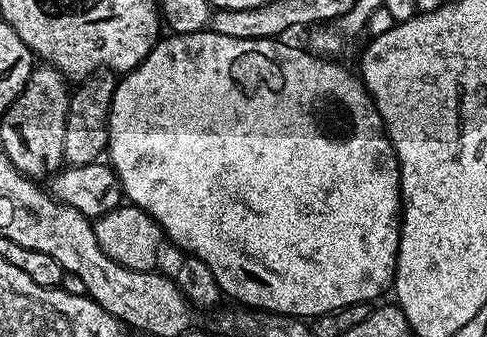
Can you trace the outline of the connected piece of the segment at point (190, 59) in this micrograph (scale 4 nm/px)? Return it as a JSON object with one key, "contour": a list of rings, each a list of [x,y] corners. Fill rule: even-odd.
{"contour":[[[204,28],[204,29],[202,29],[202,30],[198,30],[198,31],[197,31],[197,32],[193,32],[193,33],[192,33],[192,34],[176,34],[176,33],[172,33],[172,34],[171,34],[171,35],[170,35],[170,37],[171,37],[171,38],[167,38],[167,36],[163,36],[163,37],[160,37],[160,39],[159,39],[159,41],[158,41],[158,42],[156,42],[156,43],[155,43],[155,46],[154,46],[154,48],[153,48],[153,49],[151,49],[151,51],[150,51],[150,52],[149,52],[149,56],[147,56],[147,57],[146,57],[146,58],[145,58],[145,60],[144,60],[144,61],[143,61],[143,62],[142,62],[142,63],[141,63],[141,64],[140,64],[140,66],[138,66],[138,68],[136,68],[136,70],[128,70],[128,71],[126,71],[126,73],[124,73],[124,74],[123,74],[123,75],[122,75],[122,77],[120,77],[120,78],[119,78],[119,79],[118,79],[118,82],[117,82],[117,85],[116,85],[116,87],[115,87],[115,94],[114,94],[114,96],[112,96],[112,98],[111,98],[111,115],[110,115],[110,116],[109,116],[109,120],[108,120],[108,121],[107,121],[107,148],[106,148],[106,151],[105,151],[105,154],[106,154],[106,157],[107,157],[107,158],[108,158],[108,159],[109,159],[109,165],[110,165],[110,167],[111,167],[111,169],[112,169],[112,170],[114,170],[114,172],[115,172],[115,175],[116,175],[116,176],[117,176],[117,177],[119,177],[119,184],[120,184],[120,186],[122,186],[122,188],[123,188],[123,196],[124,196],[124,199],[126,199],[126,201],[127,201],[127,202],[128,202],[128,203],[130,203],[130,205],[133,205],[133,206],[139,206],[139,207],[141,207],[141,208],[142,208],[142,209],[143,209],[143,210],[144,210],[144,211],[145,211],[145,212],[149,212],[149,216],[153,216],[153,220],[154,220],[154,221],[155,221],[155,222],[156,222],[156,224],[157,224],[157,225],[158,225],[158,226],[159,226],[159,228],[160,228],[160,230],[162,230],[162,231],[163,231],[163,233],[164,233],[164,235],[166,235],[166,237],[167,237],[167,238],[168,238],[168,239],[170,239],[170,241],[171,241],[171,238],[172,238],[172,240],[173,240],[173,241],[175,241],[175,242],[176,242],[176,244],[177,244],[177,245],[179,245],[179,246],[180,246],[180,248],[181,248],[181,249],[183,249],[183,250],[187,250],[187,251],[183,251],[183,252],[186,252],[186,253],[187,253],[187,254],[188,254],[188,255],[190,255],[190,257],[192,257],[192,258],[200,258],[200,259],[201,259],[201,260],[205,260],[205,264],[209,264],[209,268],[213,268],[213,276],[217,276],[217,284],[218,284],[218,285],[219,285],[219,288],[220,288],[220,291],[222,291],[222,293],[223,293],[223,294],[224,294],[224,295],[226,295],[226,297],[227,297],[227,294],[228,294],[228,296],[229,296],[229,297],[231,297],[231,298],[236,298],[236,300],[237,300],[237,301],[239,301],[239,302],[236,302],[236,303],[238,303],[238,305],[239,305],[239,306],[240,306],[240,307],[243,307],[243,308],[250,308],[250,309],[253,309],[253,310],[262,310],[262,311],[264,311],[264,312],[266,312],[266,313],[268,313],[268,314],[288,314],[288,316],[289,316],[289,317],[290,317],[290,318],[297,318],[297,319],[300,319],[300,320],[310,320],[310,319],[312,319],[312,318],[316,318],[316,316],[317,316],[317,315],[318,315],[318,314],[324,314],[324,313],[325,313],[325,312],[333,312],[333,311],[334,311],[334,310],[336,310],[336,309],[337,309],[337,308],[345,308],[345,307],[346,307],[346,306],[348,306],[348,305],[349,305],[349,304],[357,304],[357,303],[358,303],[358,302],[365,302],[365,303],[368,303],[368,304],[371,304],[371,303],[374,303],[374,302],[375,302],[375,301],[376,301],[376,300],[379,300],[379,299],[375,299],[375,300],[374,300],[374,298],[379,298],[379,297],[381,297],[381,296],[382,296],[382,294],[383,294],[383,293],[385,293],[385,292],[386,292],[386,290],[387,290],[387,293],[388,293],[388,290],[389,290],[389,287],[390,287],[390,286],[391,286],[391,285],[392,285],[392,283],[394,283],[394,281],[395,281],[395,265],[396,265],[396,264],[397,264],[397,252],[398,252],[398,251],[399,251],[399,219],[400,219],[400,217],[401,217],[401,199],[400,199],[400,197],[399,197],[399,161],[398,161],[398,160],[397,160],[397,156],[396,156],[396,155],[395,155],[395,148],[394,148],[394,146],[393,146],[393,144],[392,144],[392,143],[391,143],[391,138],[390,138],[390,136],[389,136],[389,135],[388,135],[388,134],[387,134],[387,128],[386,128],[386,126],[384,126],[384,125],[383,125],[383,117],[382,117],[382,115],[380,115],[380,114],[379,114],[379,109],[378,109],[378,107],[376,107],[376,106],[375,106],[375,101],[374,101],[374,100],[372,100],[372,99],[371,99],[371,93],[370,93],[370,92],[368,92],[368,90],[367,90],[367,87],[366,87],[366,86],[364,86],[364,84],[363,84],[363,80],[362,80],[362,77],[360,77],[360,75],[359,75],[359,74],[358,74],[358,73],[355,73],[355,72],[352,72],[352,74],[350,74],[350,72],[349,72],[349,71],[347,71],[347,70],[346,70],[346,68],[345,68],[345,67],[343,67],[343,66],[342,66],[342,64],[341,64],[341,63],[339,63],[339,60],[332,60],[332,59],[331,59],[331,58],[330,58],[330,57],[327,57],[327,56],[320,56],[320,55],[317,55],[317,54],[312,54],[312,53],[311,53],[311,51],[310,51],[310,49],[307,49],[307,48],[303,48],[303,50],[298,50],[298,48],[297,48],[297,47],[295,47],[295,46],[290,46],[290,44],[289,44],[289,43],[287,43],[287,42],[283,42],[283,41],[287,41],[287,40],[276,40],[276,39],[274,39],[274,38],[266,38],[266,39],[265,39],[265,40],[237,40],[237,39],[236,39],[236,38],[230,38],[230,37],[229,37],[229,36],[221,36],[221,35],[220,35],[220,34],[218,34],[218,33],[217,33],[217,32],[213,32],[213,31],[212,31],[212,30],[211,30],[211,29],[209,29],[209,28]]]}

